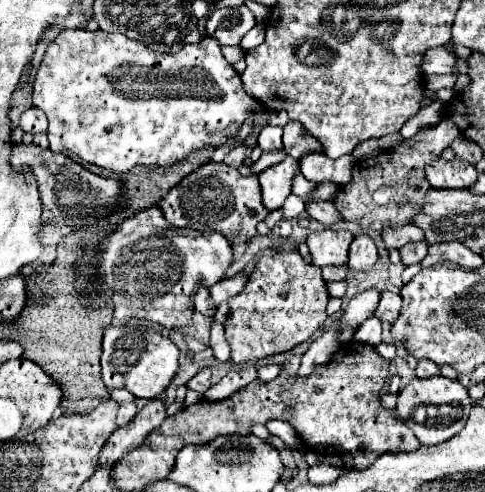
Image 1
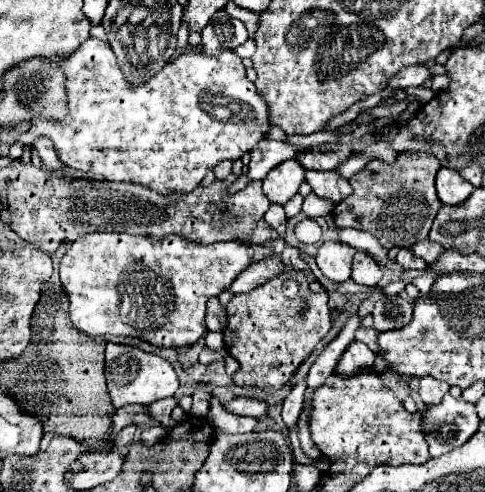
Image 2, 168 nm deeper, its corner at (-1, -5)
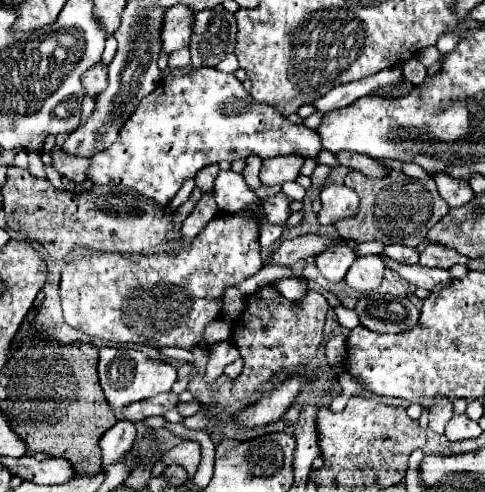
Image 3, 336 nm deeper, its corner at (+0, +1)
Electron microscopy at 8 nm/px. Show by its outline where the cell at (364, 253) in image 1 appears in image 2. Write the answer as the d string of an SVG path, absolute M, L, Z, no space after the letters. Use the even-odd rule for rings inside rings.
M359 250L355 254L351 270L353 270L351 272L351 280L361 284L361 286L377 286L377 282L383 276L381 268L375 264L375 260L365 250Z

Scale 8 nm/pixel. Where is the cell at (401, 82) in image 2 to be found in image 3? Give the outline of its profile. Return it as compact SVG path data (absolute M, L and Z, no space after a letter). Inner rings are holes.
M394 66L394 68L388 68L384 72L378 72L376 76L368 76L364 80L356 80L356 82L336 86L328 94L324 94L320 100L316 100L312 106L316 108L316 112L326 114L326 112L350 106L354 100L368 96L368 94L374 94L376 90L380 90L386 84L396 82L398 78L400 78L400 68Z

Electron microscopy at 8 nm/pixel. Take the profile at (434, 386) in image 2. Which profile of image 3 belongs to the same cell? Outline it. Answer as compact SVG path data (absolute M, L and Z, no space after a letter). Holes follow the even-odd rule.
M436 400L436 408L432 408L430 412L430 428L436 434L444 434L446 422L452 418L452 406L448 404L448 400Z

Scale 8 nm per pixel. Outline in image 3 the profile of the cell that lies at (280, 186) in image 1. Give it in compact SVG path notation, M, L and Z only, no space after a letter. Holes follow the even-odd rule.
M276 156L272 160L262 160L260 180L266 186L282 186L286 180L296 180L304 160L300 156Z

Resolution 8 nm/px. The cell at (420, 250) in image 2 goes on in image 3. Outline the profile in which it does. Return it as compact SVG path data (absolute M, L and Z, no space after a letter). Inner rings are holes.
M428 244L420 254L420 264L426 268L452 268L454 264L468 264L466 256L452 252L450 248L440 248L440 244Z

